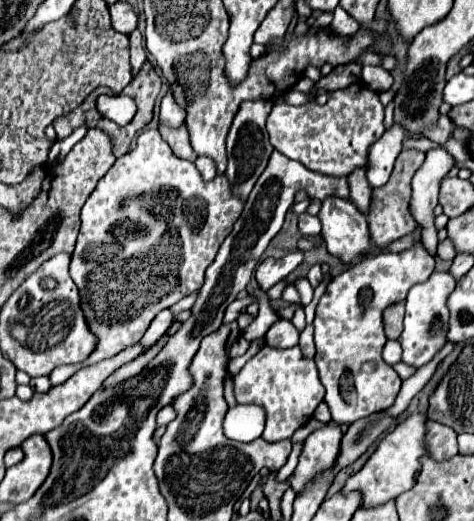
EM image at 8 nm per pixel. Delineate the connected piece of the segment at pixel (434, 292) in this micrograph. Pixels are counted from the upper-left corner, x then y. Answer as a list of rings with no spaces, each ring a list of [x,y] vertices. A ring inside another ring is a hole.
[[[434,271],[426,283],[418,283],[410,289],[406,297],[406,317],[404,317],[404,331],[400,335],[400,345],[404,349],[402,361],[412,367],[422,367],[428,363],[444,345],[446,345],[446,331],[448,331],[448,307],[446,299],[454,291],[456,279],[450,273]]]

